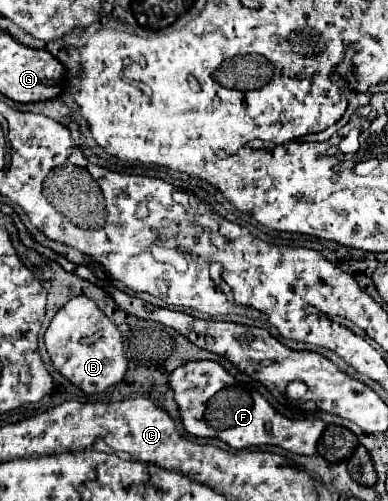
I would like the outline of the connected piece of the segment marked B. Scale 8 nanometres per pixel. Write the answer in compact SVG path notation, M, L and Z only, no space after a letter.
M87 295L69 299L63 309L55 313L45 331L45 347L55 369L85 393L107 391L111 385L121 383L127 373L121 331L95 307L93 299L87 299Z

